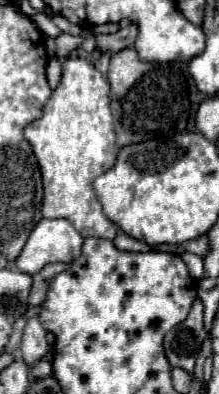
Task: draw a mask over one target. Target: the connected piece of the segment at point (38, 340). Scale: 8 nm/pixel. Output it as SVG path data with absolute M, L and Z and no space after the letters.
M39 316L29 318L25 330L23 330L23 342L21 342L21 356L23 360L33 366L41 360L41 356L47 352L47 340L45 340L45 328L39 322Z

